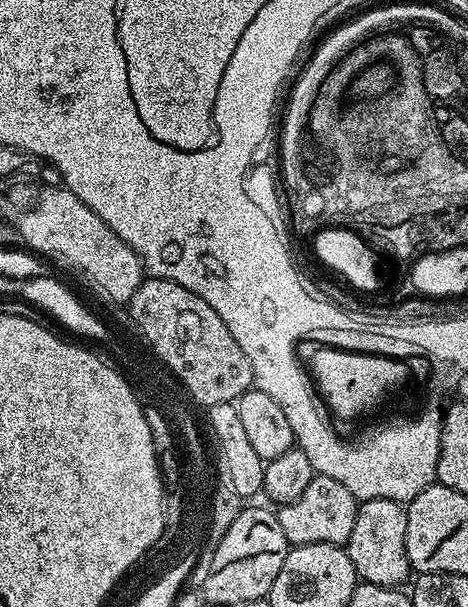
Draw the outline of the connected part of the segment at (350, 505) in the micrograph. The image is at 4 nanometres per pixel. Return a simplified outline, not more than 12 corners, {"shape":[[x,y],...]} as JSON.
{"shape":[[315,476],[278,506],[288,546],[346,546],[360,502]]}

